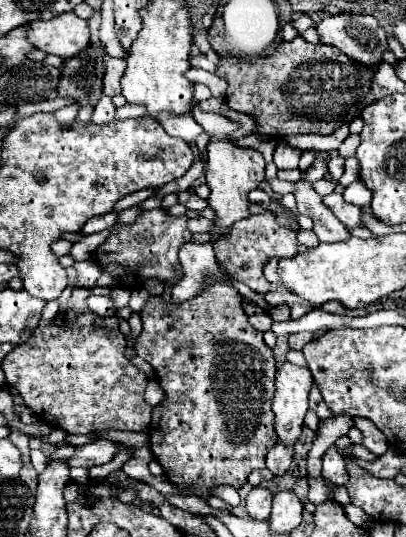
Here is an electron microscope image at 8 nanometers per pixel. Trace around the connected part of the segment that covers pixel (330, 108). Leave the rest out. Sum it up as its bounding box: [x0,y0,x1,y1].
[216,36,378,138]

